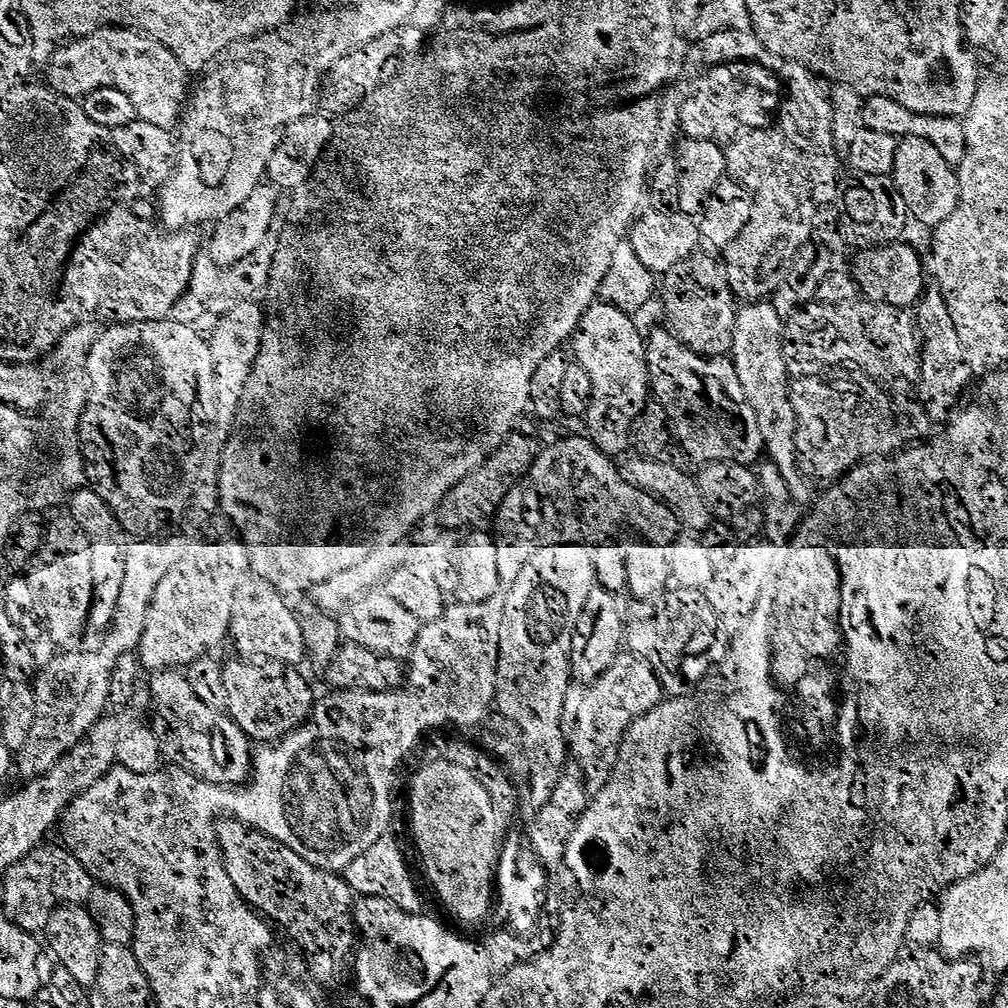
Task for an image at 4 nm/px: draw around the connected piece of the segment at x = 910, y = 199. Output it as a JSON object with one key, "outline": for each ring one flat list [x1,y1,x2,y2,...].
{"outline":[[917,138,895,145,886,176,913,229,921,228,924,232,935,234,943,228,956,205,956,182,946,166,942,166,942,158,934,154,927,139]]}

